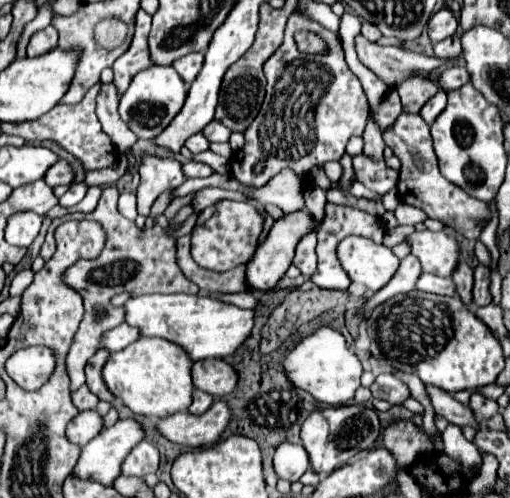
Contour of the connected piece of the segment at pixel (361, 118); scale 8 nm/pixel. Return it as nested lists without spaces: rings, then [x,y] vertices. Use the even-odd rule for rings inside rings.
[[[294,12],[286,24],[284,44],[266,62],[266,100],[254,124],[244,132],[246,144],[230,160],[232,176],[250,188],[266,186],[278,172],[290,168],[304,182],[314,166],[324,166],[330,160],[340,160],[352,136],[362,136],[368,122],[368,102],[360,80],[344,62],[340,40],[326,32],[320,24],[306,20]],[[306,30],[318,34],[330,54],[304,54],[298,50],[294,34]]]

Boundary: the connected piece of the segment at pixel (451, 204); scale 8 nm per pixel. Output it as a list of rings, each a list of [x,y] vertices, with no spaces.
[[[402,112],[402,116],[394,122],[394,128],[390,128],[390,132],[386,132],[384,142],[386,142],[386,146],[392,148],[392,152],[402,162],[400,180],[398,180],[400,202],[424,210],[430,218],[442,220],[454,232],[460,232],[464,238],[476,242],[480,238],[480,232],[492,220],[490,206],[486,202],[474,200],[470,194],[466,194],[462,188],[454,186],[440,174],[438,158],[432,148],[430,126],[422,120],[422,116],[408,116],[406,112]]]

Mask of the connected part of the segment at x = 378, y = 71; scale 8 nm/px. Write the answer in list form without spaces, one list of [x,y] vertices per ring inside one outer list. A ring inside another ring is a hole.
[[[362,34],[354,38],[358,58],[364,66],[368,66],[378,78],[382,78],[390,88],[396,88],[400,82],[410,78],[414,72],[434,72],[438,66],[452,66],[456,62],[438,60],[438,58],[426,58],[422,54],[410,52],[406,48],[394,48],[394,46],[380,46],[374,42],[368,42]]]

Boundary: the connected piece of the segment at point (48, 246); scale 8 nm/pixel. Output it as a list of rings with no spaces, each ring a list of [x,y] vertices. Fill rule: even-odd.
[[[54,220],[52,224],[50,224],[50,228],[48,228],[48,236],[46,236],[46,242],[44,242],[44,246],[42,246],[42,250],[40,250],[40,256],[44,258],[44,260],[48,260],[54,252],[56,252],[56,240],[54,240],[54,230],[58,228],[58,224],[60,224],[62,220]]]

